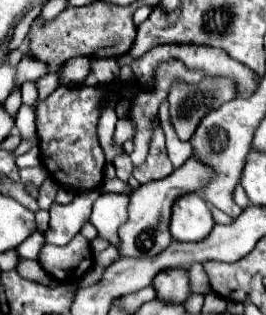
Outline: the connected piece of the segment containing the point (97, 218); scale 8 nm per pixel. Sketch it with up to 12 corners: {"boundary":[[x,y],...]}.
{"boundary":[[103,193],[89,221],[113,245],[127,219],[129,197]]}

